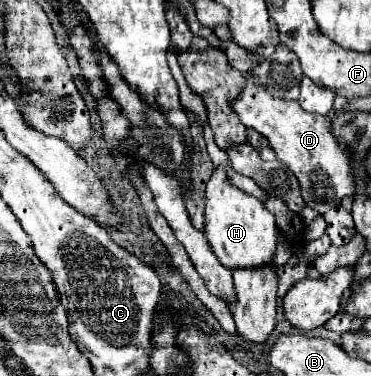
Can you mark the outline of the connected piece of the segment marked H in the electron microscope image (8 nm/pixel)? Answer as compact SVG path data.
M215 169L205 189L205 237L221 265L227 269L275 265L275 217L265 209L265 205L257 197L247 195L237 187L231 187L227 183L225 169Z

